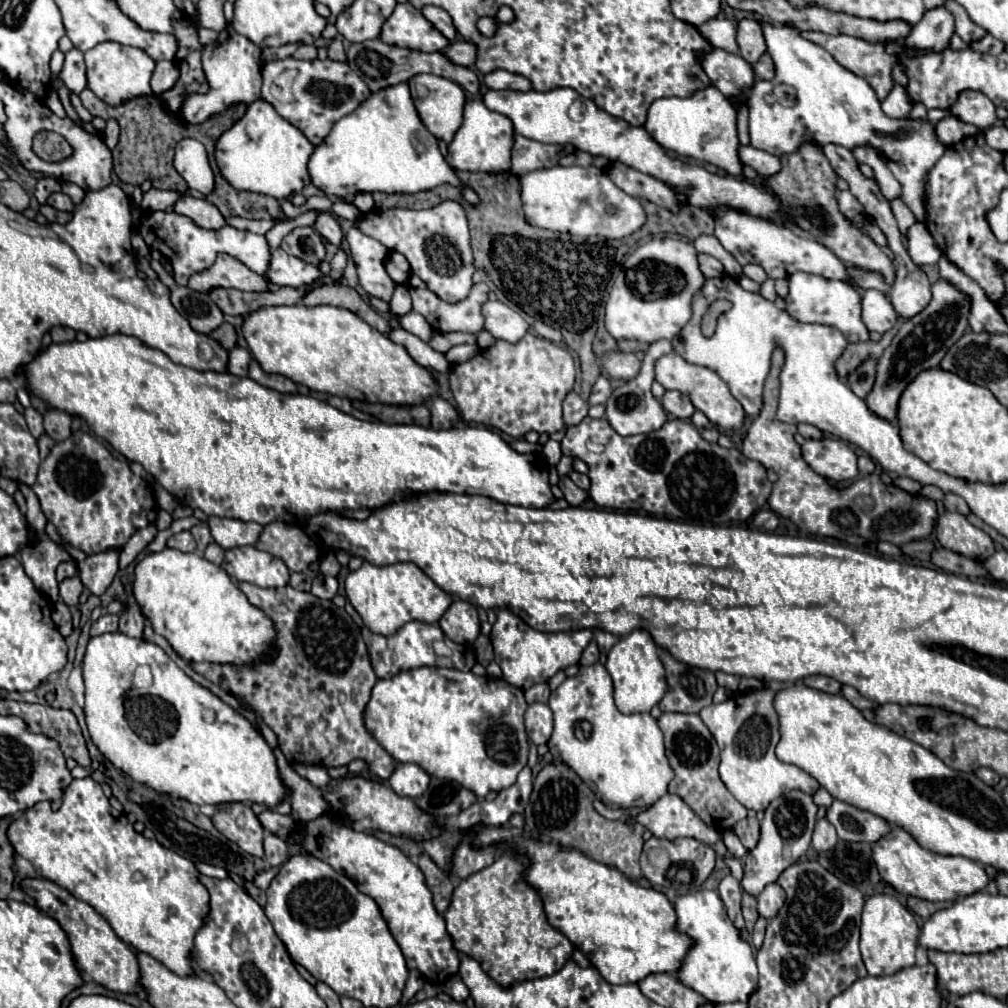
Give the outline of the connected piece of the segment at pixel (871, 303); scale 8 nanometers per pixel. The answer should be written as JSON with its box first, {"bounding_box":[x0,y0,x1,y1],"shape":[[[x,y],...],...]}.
{"bounding_box":[862,289,896,333],"shape":[[[866,289],[862,293],[862,321],[868,327],[868,331],[886,333],[890,327],[894,327],[896,311],[892,303],[876,289]]]}

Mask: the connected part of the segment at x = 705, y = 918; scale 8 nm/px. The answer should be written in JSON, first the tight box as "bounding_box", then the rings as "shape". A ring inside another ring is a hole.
{"bounding_box":[674,889,758,1003],"shape":[[[702,889],[690,895],[682,895],[674,901],[674,911],[676,929],[692,939],[692,947],[682,959],[680,969],[674,973],[678,981],[698,991],[708,1001],[716,1003],[748,1001],[750,991],[754,991],[758,981],[758,967],[750,945],[740,937],[738,929],[730,923],[726,909],[718,899],[718,893]]]}

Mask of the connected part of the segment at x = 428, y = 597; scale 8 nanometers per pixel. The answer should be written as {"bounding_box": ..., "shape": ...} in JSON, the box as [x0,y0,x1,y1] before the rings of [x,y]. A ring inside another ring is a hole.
{"bounding_box":[344,563,452,635],"shape":[[[362,563],[358,571],[352,571],[344,583],[346,597],[352,607],[362,617],[364,625],[378,635],[394,635],[408,621],[436,623],[446,607],[450,607],[452,597],[442,591],[420,567],[414,563],[396,563],[376,567],[372,563]]]}

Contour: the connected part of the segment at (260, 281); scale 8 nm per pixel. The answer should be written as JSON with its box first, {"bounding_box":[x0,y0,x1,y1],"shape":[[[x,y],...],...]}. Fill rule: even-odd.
{"bounding_box":[188,255,268,293],"shape":[[[218,255],[210,269],[190,277],[188,287],[202,293],[208,293],[214,287],[234,287],[238,291],[262,293],[268,291],[268,281],[262,275],[250,271],[246,265],[238,263],[238,259],[230,259],[230,255]]]}

